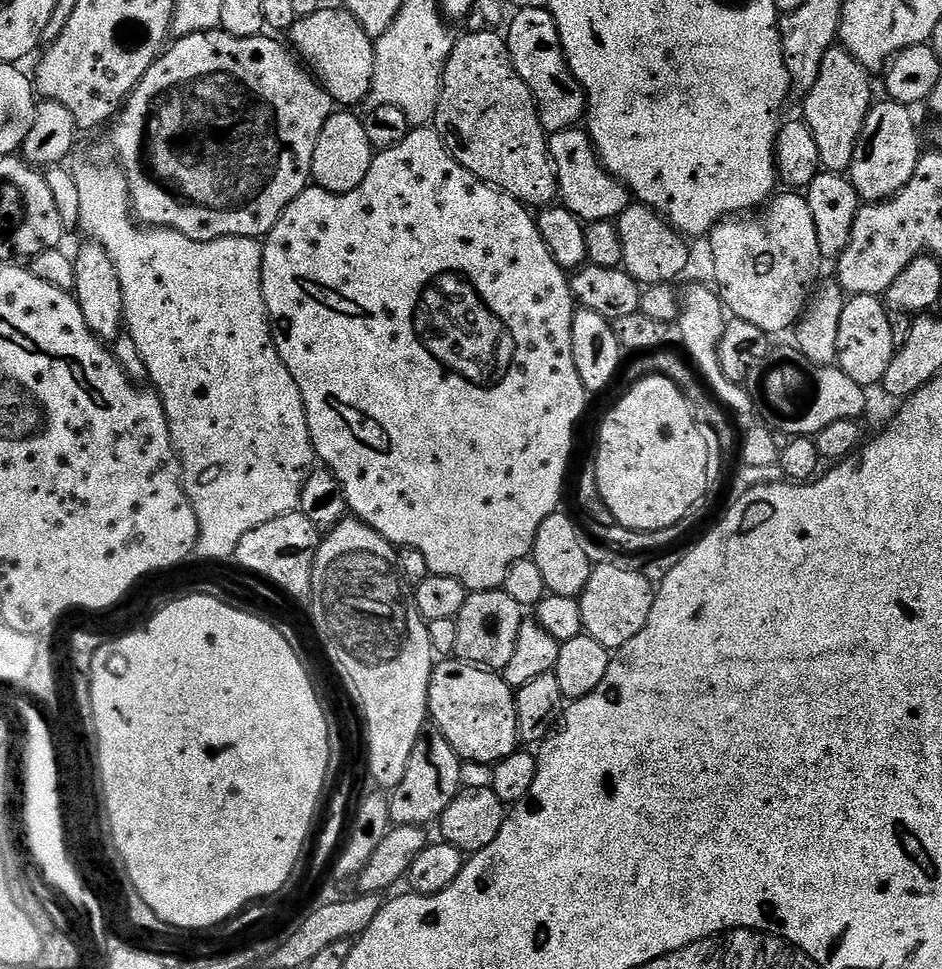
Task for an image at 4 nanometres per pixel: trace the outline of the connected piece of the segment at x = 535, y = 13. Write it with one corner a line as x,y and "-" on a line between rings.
547,7
524,8
513,20
511,17
506,24
506,39
514,70
518,70
536,99
536,109
545,133
577,127
585,119
588,99
584,96
584,87
570,70
564,47
560,45
558,26

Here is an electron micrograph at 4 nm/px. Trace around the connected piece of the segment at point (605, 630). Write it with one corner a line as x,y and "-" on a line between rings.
597,563
590,574
590,582
586,582
578,599
584,632
602,642
604,648
615,650
626,646
634,634
645,628
646,618
650,618
652,609
654,584
632,568
623,568
620,564

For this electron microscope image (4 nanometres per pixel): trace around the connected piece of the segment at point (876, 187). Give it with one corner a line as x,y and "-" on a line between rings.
885,99
884,104
873,103
866,114
866,122
860,131
860,137
854,150
852,167
850,169
850,179
854,190
864,202
879,202
889,200
910,178
914,178
914,170
918,166
922,155
920,148
920,136
916,133
916,120
912,117
913,109
907,104
897,104
895,100

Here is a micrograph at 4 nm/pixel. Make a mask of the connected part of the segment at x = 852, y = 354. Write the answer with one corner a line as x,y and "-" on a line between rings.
852,296
846,300
842,318
839,319
835,363
866,390
871,389
871,384
876,386
881,383
898,349
894,333
890,330
888,314
889,310
881,297

